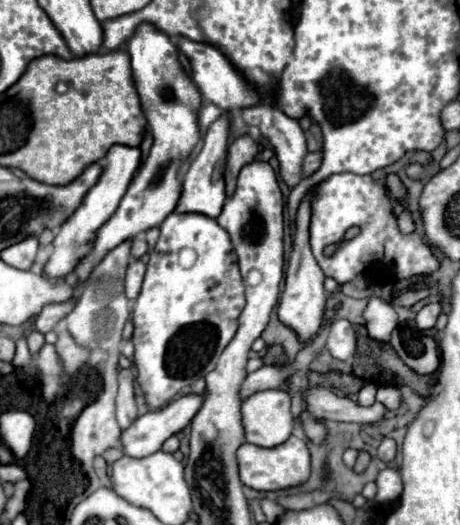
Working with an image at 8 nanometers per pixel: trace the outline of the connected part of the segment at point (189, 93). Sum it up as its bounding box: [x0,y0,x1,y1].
[68,23,202,283]

